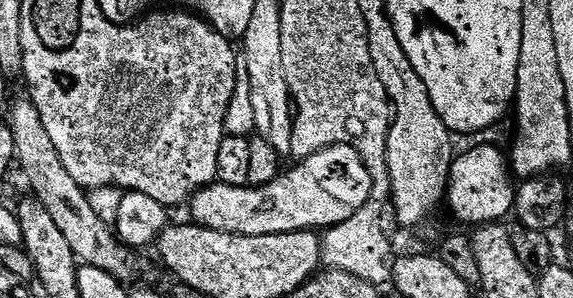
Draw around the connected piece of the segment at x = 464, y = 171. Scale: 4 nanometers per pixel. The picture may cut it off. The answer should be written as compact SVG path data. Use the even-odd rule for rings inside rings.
M490 145L476 146L453 159L448 178L446 204L453 214L469 226L491 225L511 215L516 203L516 184L507 155Z

